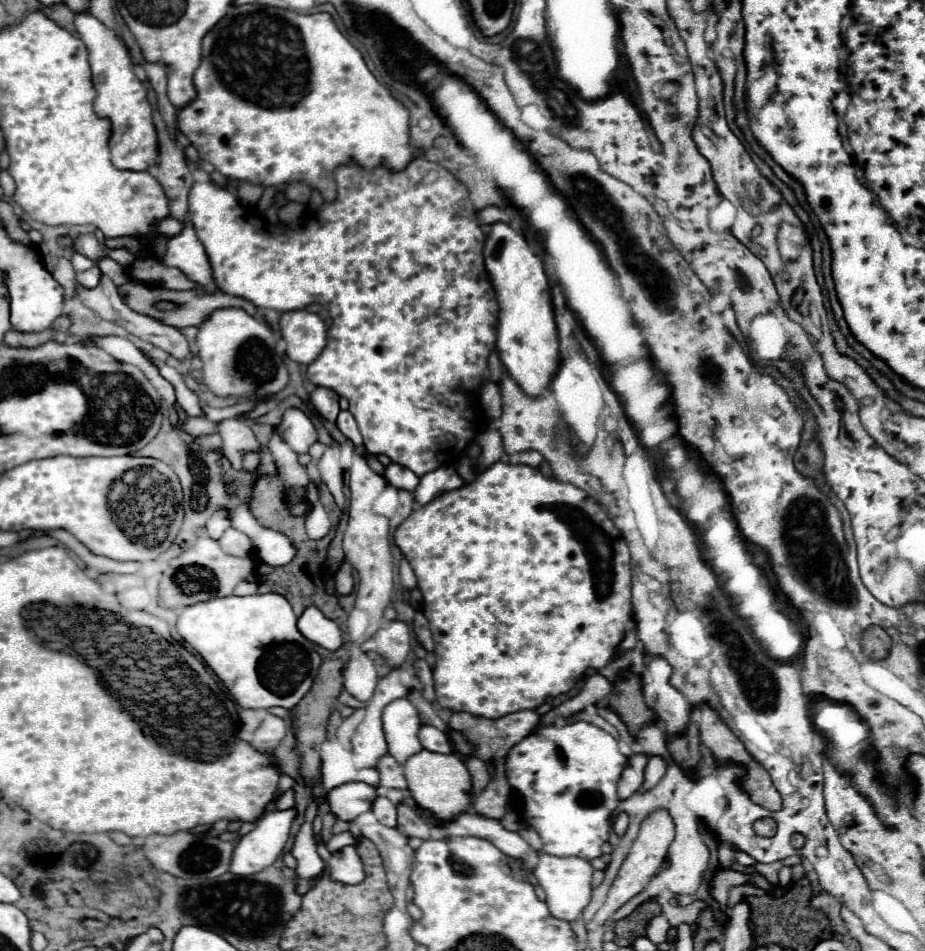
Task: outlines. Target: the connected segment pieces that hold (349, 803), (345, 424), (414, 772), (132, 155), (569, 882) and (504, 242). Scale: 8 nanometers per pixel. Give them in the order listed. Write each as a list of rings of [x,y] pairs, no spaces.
[[[345,783],[327,793],[331,811],[343,819],[353,821],[361,813],[371,811],[371,801],[377,797],[377,787],[367,783]]]
[[[341,411],[341,413],[339,413],[337,427],[341,429],[341,433],[343,433],[347,439],[351,439],[351,441],[355,443],[355,447],[361,447],[361,445],[363,445],[363,437],[361,437],[361,433],[359,433],[359,429],[357,429],[357,421],[355,421],[355,417],[353,417],[349,411]]]
[[[423,749],[411,755],[405,761],[405,779],[409,785],[409,793],[417,801],[417,805],[433,811],[433,815],[441,821],[449,821],[457,817],[459,813],[467,811],[471,805],[471,775],[465,763],[453,753],[441,755],[441,753],[431,753]]]
[[[89,11],[75,13],[75,29],[89,51],[93,83],[97,89],[95,113],[99,117],[111,119],[113,123],[113,135],[109,141],[113,165],[117,169],[131,169],[131,171],[149,169],[157,159],[157,133],[151,119],[151,105],[147,101],[147,91],[133,73],[131,57],[123,41],[117,37],[113,29],[105,27]]]
[[[539,853],[539,863],[533,869],[533,875],[537,877],[539,885],[545,889],[545,903],[553,917],[575,921],[579,913],[587,907],[591,901],[591,875],[593,867],[589,861],[581,857],[553,857],[547,853]]]
[[[493,223],[487,235],[485,267],[499,301],[497,351],[507,373],[531,397],[541,395],[559,367],[559,333],[551,307],[551,289],[541,259],[533,253],[523,235],[509,223]]]

